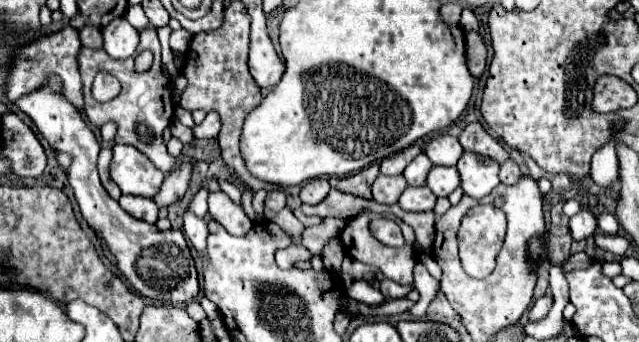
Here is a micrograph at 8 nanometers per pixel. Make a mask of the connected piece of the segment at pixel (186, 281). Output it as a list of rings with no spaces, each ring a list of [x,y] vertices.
[[[50,77],[42,89],[22,97],[20,101],[16,101],[16,105],[20,111],[32,117],[40,133],[46,137],[46,141],[54,149],[66,151],[72,157],[72,163],[68,167],[68,181],[74,189],[80,211],[84,219],[88,221],[88,225],[106,241],[110,251],[116,255],[118,269],[122,271],[130,287],[138,295],[154,303],[168,303],[168,305],[184,303],[186,305],[188,301],[196,299],[200,293],[198,273],[196,273],[196,265],[194,265],[194,259],[190,255],[190,249],[186,245],[182,231],[174,231],[174,229],[160,231],[156,225],[134,219],[118,205],[118,201],[114,201],[104,191],[98,179],[98,169],[96,169],[100,143],[94,137],[94,133],[88,129],[86,117],[78,113],[58,93],[58,79]]]

